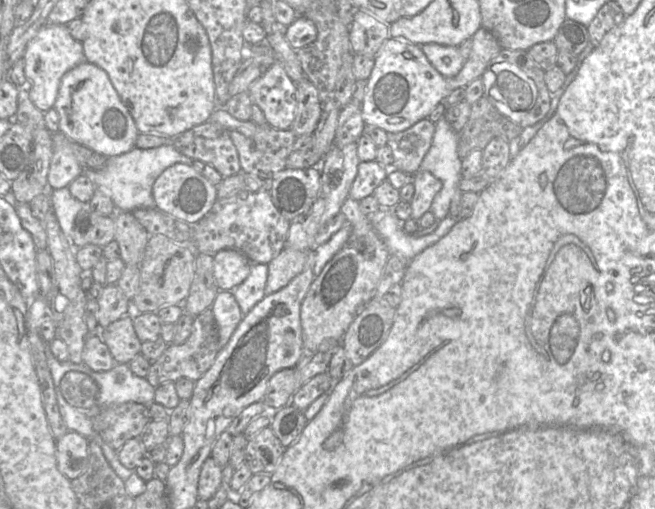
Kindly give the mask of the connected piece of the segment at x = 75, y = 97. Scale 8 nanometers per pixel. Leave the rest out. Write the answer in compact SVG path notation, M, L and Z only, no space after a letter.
M84 61L64 74L53 108L59 114L59 131L75 143L106 157L121 155L135 147L139 134L135 122L108 74L95 64Z

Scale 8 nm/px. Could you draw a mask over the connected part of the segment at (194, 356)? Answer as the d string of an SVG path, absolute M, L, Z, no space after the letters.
M211 308L206 309L194 318L192 332L181 344L168 344L162 355L151 361L146 380L157 388L166 382L175 382L180 378L189 378L196 382L213 365L220 351L218 325Z

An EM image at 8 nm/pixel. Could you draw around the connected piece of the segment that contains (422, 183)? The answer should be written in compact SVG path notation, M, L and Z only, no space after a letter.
M419 170L413 176L413 184L415 192L410 202L411 218L419 220L430 211L434 197L442 189L442 182L429 171Z

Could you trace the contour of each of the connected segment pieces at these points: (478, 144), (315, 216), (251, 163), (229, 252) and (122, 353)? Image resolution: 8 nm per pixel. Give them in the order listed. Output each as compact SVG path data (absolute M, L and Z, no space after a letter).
M486 97L472 104L469 119L458 133L457 152L460 159L474 150L483 150L494 138L511 141L522 127L503 116Z
M350 143L343 147L333 146L323 157L319 166L321 174L321 186L317 200L312 207L303 215L298 216L292 222L288 231L286 246L300 250L309 251L316 234L335 215L341 211L344 201L349 197L349 191L358 172L360 163L357 154L357 143Z
M268 124L258 125L251 138L236 130L229 131L229 135L238 152L241 172L271 180L275 174L286 169L287 158L293 152L293 144L297 138L290 129L278 130Z
M224 249L213 255L214 277L219 291L232 291L249 275L251 262L234 249Z
M132 313L100 329L99 334L116 364L129 364L134 357L141 354L142 342L135 332Z

